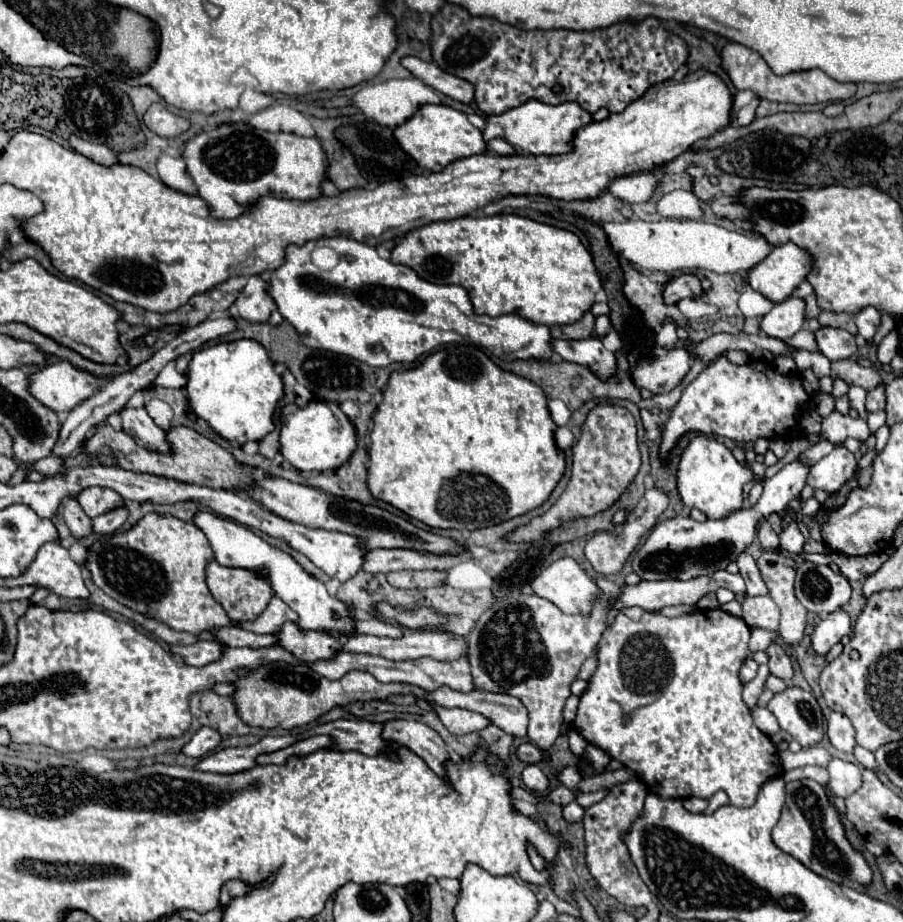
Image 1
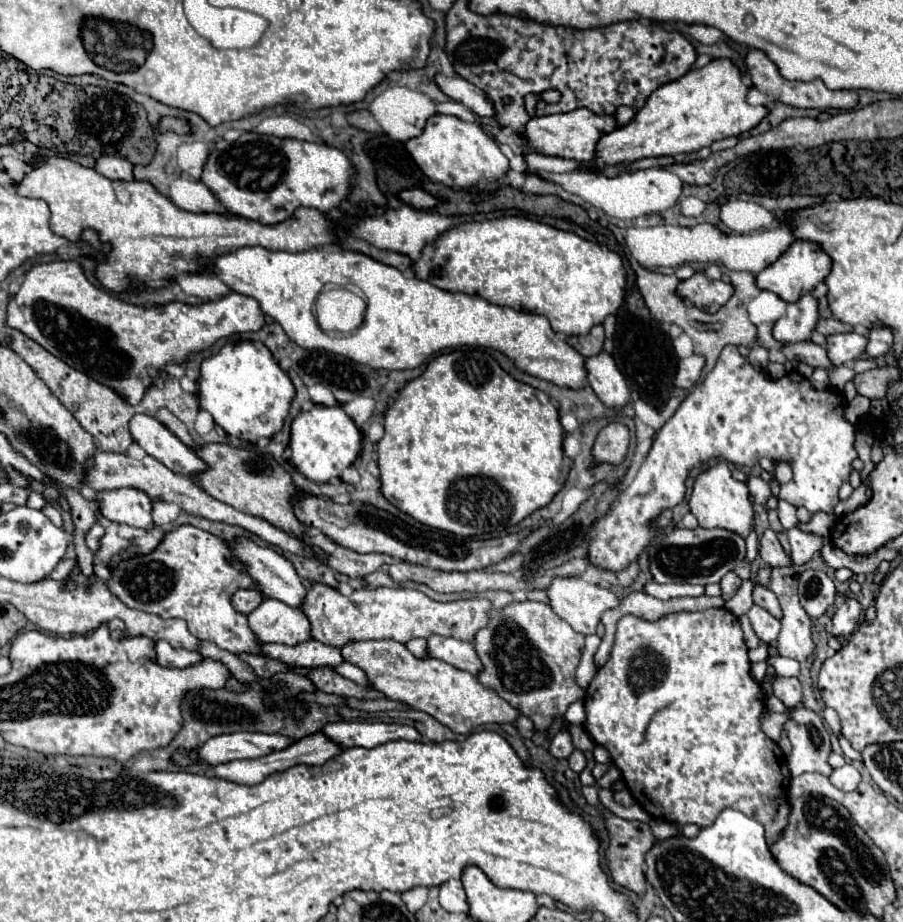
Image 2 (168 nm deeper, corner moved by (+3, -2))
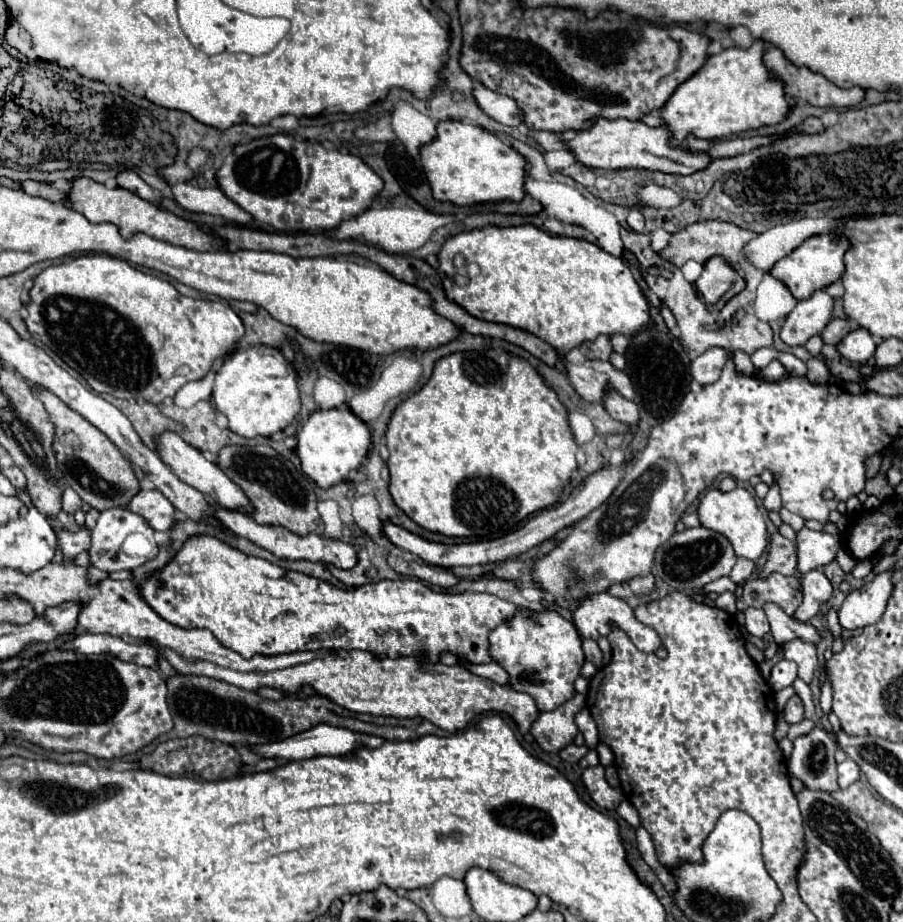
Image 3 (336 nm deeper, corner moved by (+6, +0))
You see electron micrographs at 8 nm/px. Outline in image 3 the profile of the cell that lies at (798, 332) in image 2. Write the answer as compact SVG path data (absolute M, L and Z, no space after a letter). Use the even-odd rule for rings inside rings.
M815 291L809 299L799 301L787 315L781 327L781 339L787 345L805 345L811 335L819 335L831 319L833 297L825 291Z

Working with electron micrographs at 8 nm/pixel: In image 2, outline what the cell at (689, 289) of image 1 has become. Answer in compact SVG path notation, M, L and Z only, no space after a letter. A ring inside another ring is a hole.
M704 273L692 275L690 279L682 281L678 287L680 297L684 297L692 305L708 313L716 313L718 309L722 309L732 297L732 293L734 293L734 287L730 283L722 279L718 281L708 279Z

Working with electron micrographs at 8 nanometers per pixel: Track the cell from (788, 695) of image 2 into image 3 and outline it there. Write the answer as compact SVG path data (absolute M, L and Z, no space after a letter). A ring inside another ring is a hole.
M793 695L787 703L785 703L785 709L783 709L783 717L787 723L799 723L803 719L803 701Z

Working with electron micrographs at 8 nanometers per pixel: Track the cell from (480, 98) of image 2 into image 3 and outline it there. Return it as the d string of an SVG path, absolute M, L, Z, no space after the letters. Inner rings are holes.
M475 87L473 97L475 97L479 109L483 113L487 113L491 119L495 119L497 123L513 125L513 127L523 123L523 113L519 111L517 103L511 97L495 93L495 91L485 89L485 87Z

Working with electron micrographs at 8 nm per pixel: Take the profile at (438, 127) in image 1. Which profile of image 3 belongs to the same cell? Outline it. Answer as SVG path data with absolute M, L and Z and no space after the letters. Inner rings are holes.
M441 121L437 137L419 149L419 161L431 183L437 201L451 201L455 205L473 205L487 201L521 201L523 175L527 163L513 147L505 145L497 135L461 121Z

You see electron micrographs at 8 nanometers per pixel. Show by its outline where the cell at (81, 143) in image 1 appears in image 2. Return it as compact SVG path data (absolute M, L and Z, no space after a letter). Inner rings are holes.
M100 157L96 161L96 171L108 179L122 179L122 181L132 181L134 175L132 175L132 169L134 165L122 157Z

